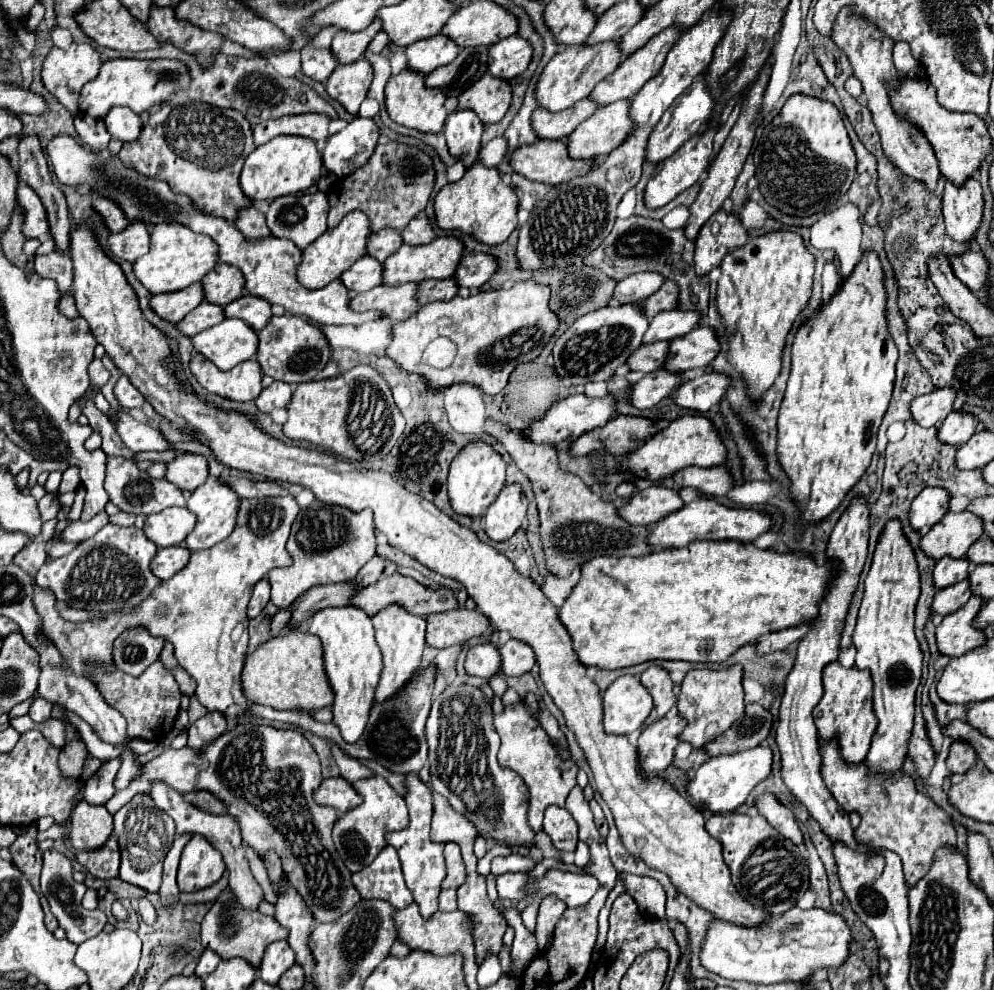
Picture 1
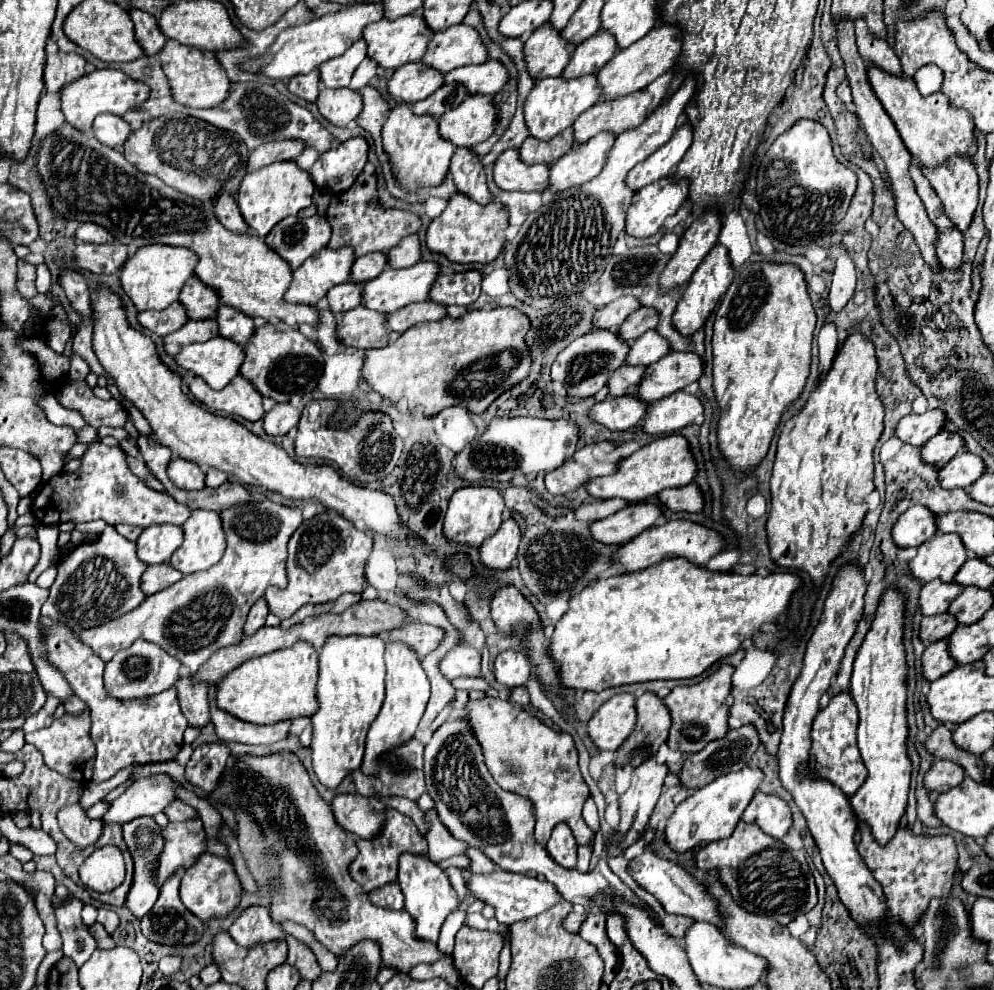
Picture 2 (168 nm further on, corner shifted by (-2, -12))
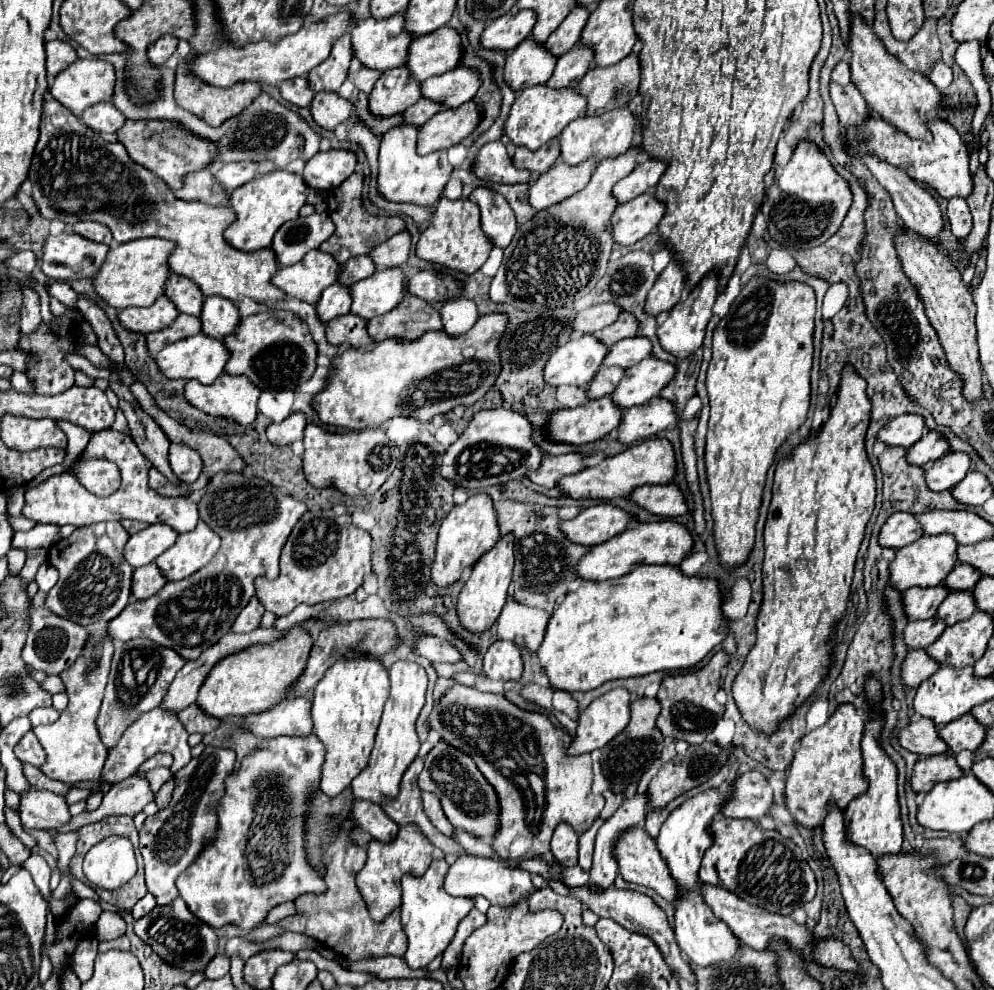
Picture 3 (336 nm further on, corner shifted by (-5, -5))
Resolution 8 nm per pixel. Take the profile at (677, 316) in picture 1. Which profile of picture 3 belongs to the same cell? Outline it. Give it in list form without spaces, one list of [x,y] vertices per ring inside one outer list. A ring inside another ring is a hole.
[[[628,337],[610,347],[602,365],[628,369],[628,365],[636,365],[636,361],[642,361],[644,357],[648,357],[650,351],[652,351],[652,343],[646,337]]]

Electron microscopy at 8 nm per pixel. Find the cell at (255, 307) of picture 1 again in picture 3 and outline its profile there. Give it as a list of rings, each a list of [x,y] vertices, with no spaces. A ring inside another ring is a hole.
[[[204,297],[200,321],[202,321],[204,335],[222,341],[224,337],[228,337],[230,333],[236,331],[240,315],[238,315],[238,309],[234,307],[234,303],[230,303],[228,299]]]

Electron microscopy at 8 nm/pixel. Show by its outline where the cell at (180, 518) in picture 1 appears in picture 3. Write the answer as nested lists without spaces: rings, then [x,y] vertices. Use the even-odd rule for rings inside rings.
[[[150,525],[140,533],[134,533],[124,545],[124,559],[136,569],[156,561],[168,547],[174,545],[178,533],[168,525]]]

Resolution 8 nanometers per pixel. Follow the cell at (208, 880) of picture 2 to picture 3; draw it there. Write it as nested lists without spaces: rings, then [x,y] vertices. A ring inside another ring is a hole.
[[[316,735],[306,739],[280,737],[280,739],[264,739],[260,745],[242,759],[240,767],[226,777],[226,793],[216,805],[218,829],[210,845],[206,845],[200,855],[192,861],[192,865],[176,879],[176,887],[184,903],[200,921],[210,925],[212,929],[220,929],[228,923],[240,929],[254,929],[266,917],[268,911],[280,903],[294,901],[304,893],[324,893],[326,885],[322,875],[310,865],[304,835],[306,835],[306,815],[310,809],[310,801],[320,785],[320,769],[324,763],[324,745]],[[254,879],[268,881],[268,885],[256,885]]]

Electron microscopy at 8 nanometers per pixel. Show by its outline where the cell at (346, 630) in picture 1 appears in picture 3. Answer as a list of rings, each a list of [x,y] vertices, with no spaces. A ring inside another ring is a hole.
[[[350,653],[342,661],[334,663],[322,677],[322,681],[316,685],[312,701],[312,717],[314,717],[314,733],[326,747],[326,761],[320,783],[324,795],[328,797],[340,795],[352,783],[352,779],[366,769],[386,699],[388,699],[386,669],[376,659],[368,655],[362,657],[362,653]]]

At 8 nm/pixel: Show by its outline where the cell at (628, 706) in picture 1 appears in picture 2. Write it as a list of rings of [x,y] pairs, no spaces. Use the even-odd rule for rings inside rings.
[[[615,694],[589,720],[587,732],[599,750],[617,750],[631,736],[635,724],[635,696]]]

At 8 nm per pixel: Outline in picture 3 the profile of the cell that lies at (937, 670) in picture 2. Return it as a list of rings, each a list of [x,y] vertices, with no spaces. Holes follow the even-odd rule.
[[[916,649],[916,651],[910,651],[906,653],[906,659],[902,661],[900,665],[900,679],[902,679],[902,685],[906,689],[914,689],[918,687],[922,681],[926,681],[932,673],[936,673],[938,665],[936,661],[932,661],[924,649]]]

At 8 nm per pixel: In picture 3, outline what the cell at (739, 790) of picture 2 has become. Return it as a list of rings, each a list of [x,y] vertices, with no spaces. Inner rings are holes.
[[[708,789],[692,799],[688,799],[684,805],[680,805],[676,811],[672,811],[666,819],[666,823],[660,829],[660,835],[656,839],[658,851],[664,857],[672,879],[678,883],[678,901],[674,903],[674,935],[676,943],[682,951],[682,955],[696,963],[696,965],[712,965],[716,961],[730,961],[738,951],[738,939],[728,929],[728,925],[714,917],[712,909],[702,899],[698,869],[704,851],[708,845],[712,845],[712,837],[708,833],[708,825],[712,823],[714,815],[720,813],[720,805],[724,805],[728,793],[722,793],[720,789]]]

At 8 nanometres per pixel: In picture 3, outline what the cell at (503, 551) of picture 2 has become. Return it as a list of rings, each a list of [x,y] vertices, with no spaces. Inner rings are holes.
[[[506,535],[506,537],[500,537],[500,541],[486,553],[486,557],[482,557],[474,565],[470,579],[464,583],[464,589],[458,595],[456,613],[464,629],[468,629],[470,633],[484,633],[494,625],[508,597],[508,585],[512,581],[512,567],[514,567],[512,537]]]

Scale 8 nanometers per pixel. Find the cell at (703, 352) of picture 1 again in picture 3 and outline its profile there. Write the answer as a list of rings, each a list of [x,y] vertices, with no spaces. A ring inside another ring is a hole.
[[[646,357],[624,371],[624,377],[610,397],[620,409],[644,405],[644,401],[650,401],[668,385],[668,381],[674,377],[674,371],[674,365]]]

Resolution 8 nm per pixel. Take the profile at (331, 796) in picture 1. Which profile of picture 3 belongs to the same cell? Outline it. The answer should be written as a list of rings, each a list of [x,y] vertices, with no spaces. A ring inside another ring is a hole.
[[[356,801],[356,805],[352,805],[352,817],[356,825],[372,833],[378,841],[392,841],[398,833],[398,825],[382,811],[380,805],[376,807],[368,801]]]

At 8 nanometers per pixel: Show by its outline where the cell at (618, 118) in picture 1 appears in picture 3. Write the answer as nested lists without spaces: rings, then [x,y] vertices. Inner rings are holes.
[[[556,161],[544,177],[538,177],[530,191],[528,191],[528,203],[534,211],[544,211],[556,203],[562,203],[564,199],[576,195],[586,187],[590,181],[594,169],[594,161],[584,161],[584,165],[572,169],[570,165],[564,165],[562,161]]]

